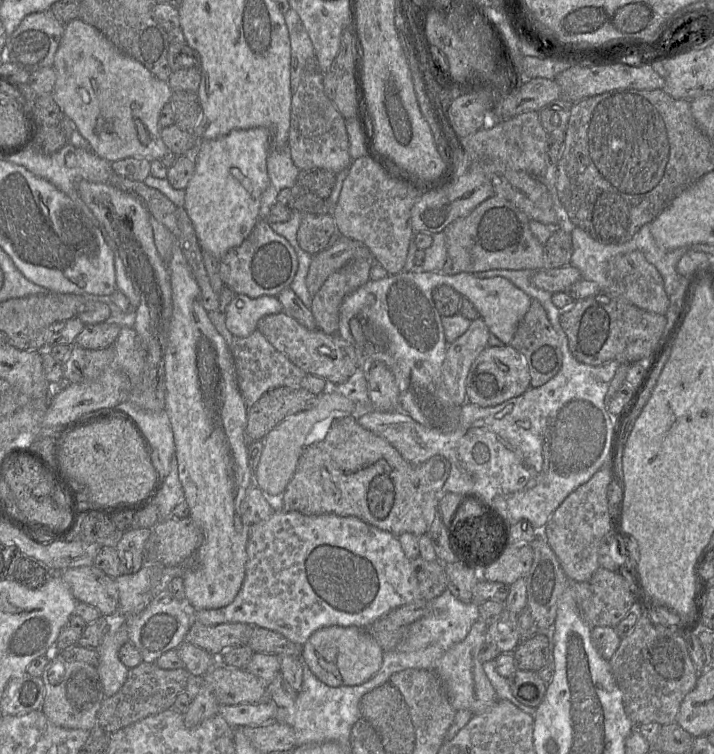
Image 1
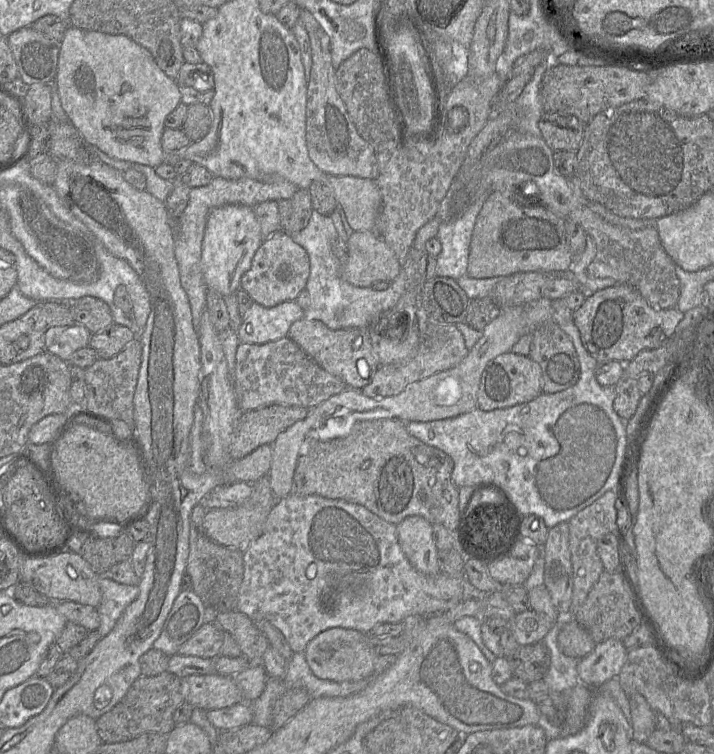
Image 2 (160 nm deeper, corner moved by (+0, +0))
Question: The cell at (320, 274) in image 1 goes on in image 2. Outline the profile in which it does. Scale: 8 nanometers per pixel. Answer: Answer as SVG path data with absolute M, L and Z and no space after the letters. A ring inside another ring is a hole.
M354 231L346 247L342 277L352 285L372 287L377 281L391 282L402 269L393 250L374 231Z

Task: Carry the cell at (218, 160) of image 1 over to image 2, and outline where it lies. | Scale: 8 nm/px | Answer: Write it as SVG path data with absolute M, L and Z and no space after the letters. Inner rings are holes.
M224 205L212 210L202 241L201 270L206 287L223 297L235 294L240 289L241 277L250 269L261 243L260 225L252 207Z

